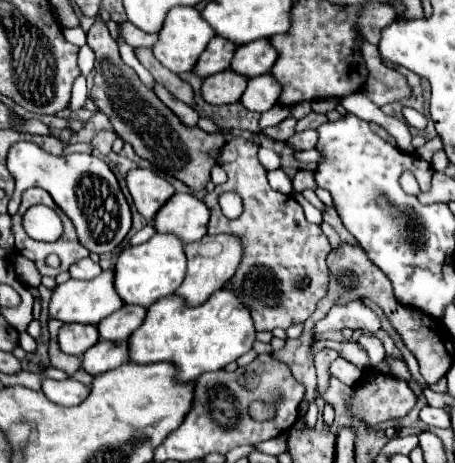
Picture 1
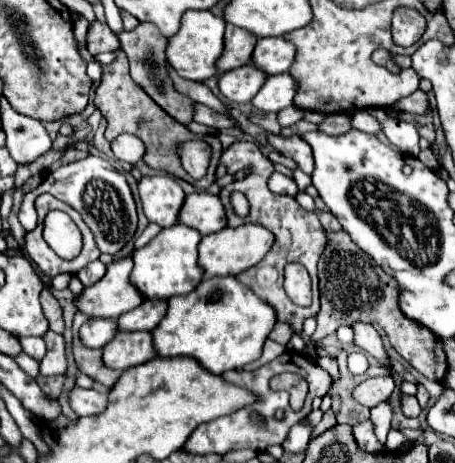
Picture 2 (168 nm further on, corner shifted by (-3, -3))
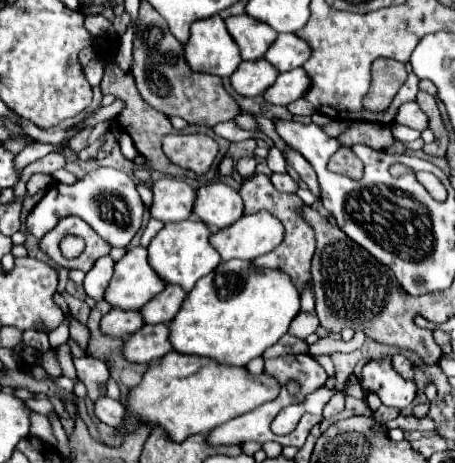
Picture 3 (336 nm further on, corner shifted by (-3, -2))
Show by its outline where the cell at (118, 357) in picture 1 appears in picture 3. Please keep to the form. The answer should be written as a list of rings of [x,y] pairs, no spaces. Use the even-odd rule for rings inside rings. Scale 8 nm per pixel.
[[[145,324],[141,330],[133,332],[129,340],[125,340],[123,358],[133,364],[149,364],[171,350],[173,348],[169,348],[167,324]]]

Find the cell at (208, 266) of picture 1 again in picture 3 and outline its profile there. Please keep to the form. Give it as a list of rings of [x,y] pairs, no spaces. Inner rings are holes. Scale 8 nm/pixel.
[[[269,212],[241,216],[225,230],[209,236],[209,244],[219,252],[223,262],[233,258],[249,260],[271,252],[283,240],[283,224]]]

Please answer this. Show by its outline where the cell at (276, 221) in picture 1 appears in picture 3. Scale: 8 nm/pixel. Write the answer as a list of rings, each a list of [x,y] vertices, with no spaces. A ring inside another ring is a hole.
[[[253,174],[251,178],[243,180],[243,184],[239,188],[239,196],[243,198],[243,204],[245,204],[245,212],[243,214],[253,214],[253,212],[259,212],[259,210],[269,210],[285,226],[283,242],[273,252],[253,260],[253,266],[255,268],[275,268],[275,270],[285,272],[293,280],[297,292],[303,294],[305,286],[311,284],[311,260],[313,260],[313,254],[315,254],[315,230],[301,216],[301,212],[305,208],[305,202],[297,194],[281,194],[281,192],[277,192],[273,188],[269,176],[265,176],[265,174]]]

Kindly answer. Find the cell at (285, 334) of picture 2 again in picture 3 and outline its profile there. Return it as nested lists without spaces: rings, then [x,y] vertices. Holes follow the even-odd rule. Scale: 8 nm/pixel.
[[[299,312],[299,316],[291,322],[289,326],[289,334],[295,336],[295,338],[307,338],[309,334],[313,334],[315,330],[319,328],[319,320],[315,314],[305,314],[305,312]]]

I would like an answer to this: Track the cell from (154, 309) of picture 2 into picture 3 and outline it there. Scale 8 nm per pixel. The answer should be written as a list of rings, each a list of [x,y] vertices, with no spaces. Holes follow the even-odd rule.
[[[167,286],[161,294],[149,300],[139,312],[145,324],[167,324],[173,320],[177,310],[181,308],[181,300],[185,300],[185,292],[177,286]]]

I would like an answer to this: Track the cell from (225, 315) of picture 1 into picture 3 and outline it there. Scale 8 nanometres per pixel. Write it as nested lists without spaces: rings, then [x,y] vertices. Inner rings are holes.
[[[229,260],[221,262],[211,274],[201,278],[183,300],[179,312],[169,322],[169,342],[179,354],[197,354],[225,366],[245,366],[273,346],[289,328],[299,312],[299,294],[293,282],[277,270],[255,270],[251,262]]]

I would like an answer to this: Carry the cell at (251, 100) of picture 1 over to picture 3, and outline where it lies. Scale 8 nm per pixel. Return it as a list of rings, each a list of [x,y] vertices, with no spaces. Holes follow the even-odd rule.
[[[295,68],[285,74],[279,74],[275,84],[263,92],[263,98],[275,106],[289,106],[291,102],[299,100],[307,92],[307,88],[309,88],[307,72],[303,68]]]

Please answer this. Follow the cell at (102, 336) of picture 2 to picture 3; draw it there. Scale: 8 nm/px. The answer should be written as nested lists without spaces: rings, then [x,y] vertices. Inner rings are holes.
[[[113,308],[111,312],[107,312],[101,322],[101,332],[111,336],[111,338],[129,338],[131,332],[137,332],[143,322],[141,322],[141,314],[135,310],[117,310]]]

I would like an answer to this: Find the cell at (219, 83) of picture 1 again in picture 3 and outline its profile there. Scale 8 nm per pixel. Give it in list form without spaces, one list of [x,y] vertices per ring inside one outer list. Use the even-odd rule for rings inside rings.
[[[267,60],[241,62],[237,70],[231,74],[231,86],[241,96],[259,96],[263,94],[279,76],[279,72]]]

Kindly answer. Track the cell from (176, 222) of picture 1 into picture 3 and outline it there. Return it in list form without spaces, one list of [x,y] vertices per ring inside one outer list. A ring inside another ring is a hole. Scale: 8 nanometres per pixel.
[[[209,184],[197,190],[193,214],[209,228],[227,228],[243,216],[243,204],[237,190],[227,184]]]

